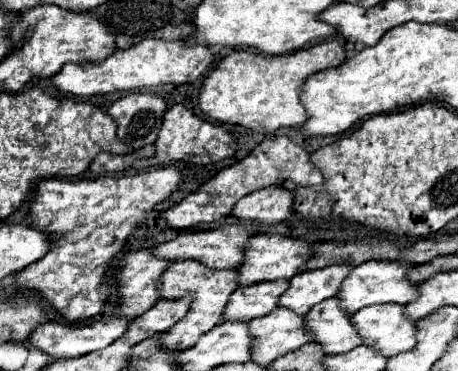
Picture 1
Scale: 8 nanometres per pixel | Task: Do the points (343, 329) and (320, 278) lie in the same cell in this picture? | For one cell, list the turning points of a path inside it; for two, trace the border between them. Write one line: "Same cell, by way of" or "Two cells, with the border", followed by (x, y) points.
Two cells, with the border (305, 316), (315, 305), (321, 303), (321, 301), (325, 301), (325, 299), (330, 299), (331, 297), (337, 296)

